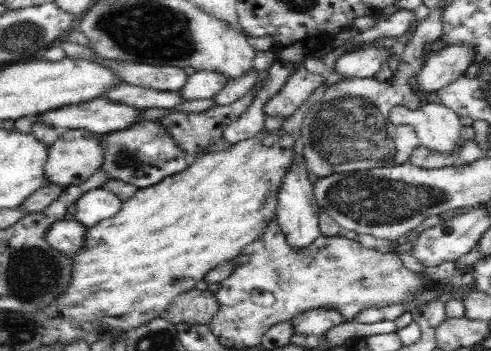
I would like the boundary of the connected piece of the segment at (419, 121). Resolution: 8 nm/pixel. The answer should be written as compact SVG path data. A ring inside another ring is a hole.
M425 103L416 109L398 106L390 117L392 124L413 126L420 146L435 153L453 152L461 142L460 118L443 105Z

